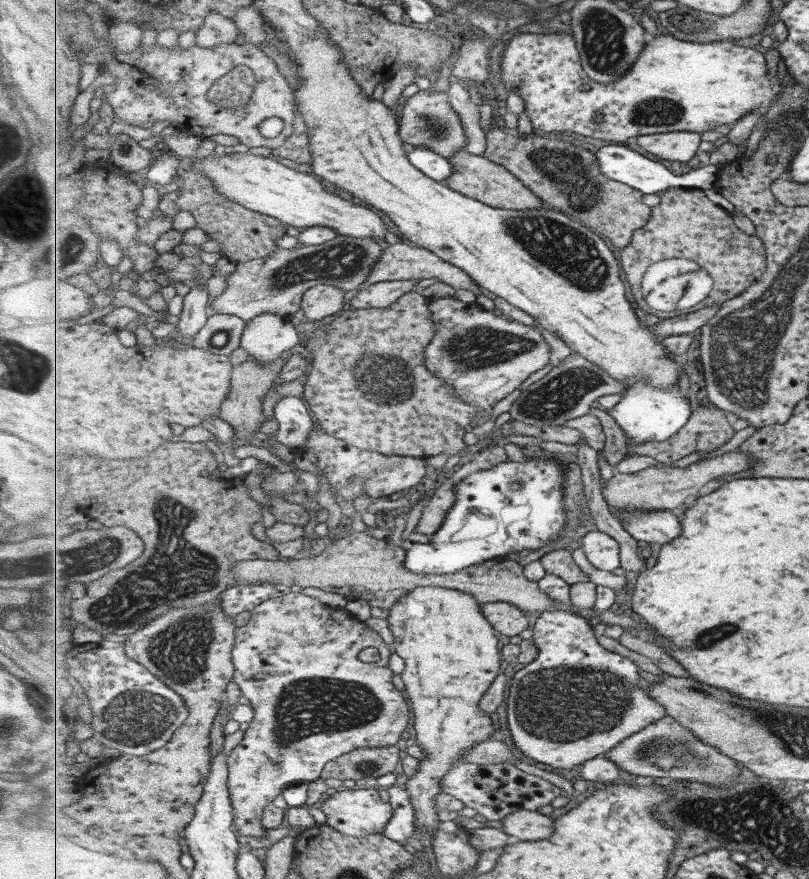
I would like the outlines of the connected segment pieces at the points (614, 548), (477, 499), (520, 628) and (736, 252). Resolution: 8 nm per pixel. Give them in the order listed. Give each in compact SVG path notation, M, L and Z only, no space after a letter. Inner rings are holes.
M589 531L580 542L593 566L606 571L621 567L620 542L613 535L605 531Z
M527 457L527 460L523 462L515 462L509 460L507 462L501 462L489 469L479 470L476 473L469 474L469 477L463 481L457 482L457 502L451 510L449 510L448 517L445 518L444 525L437 530L434 537L431 537L429 543L415 543L406 552L407 558L405 559L405 566L415 572L415 574L447 574L455 573L459 570L463 570L469 566L479 565L487 560L496 559L497 557L503 557L505 555L514 554L514 552L523 552L523 550L535 551L545 546L545 544L556 542L559 536L559 530L567 524L567 514L563 509L563 465L561 459L558 457ZM515 481L521 481L523 486L521 490L509 491L509 485Z
M510 602L484 603L485 618L504 636L519 636L529 628L528 612Z
M671 188L663 192L661 202L652 207L652 217L649 219L648 224L636 230L631 243L619 250L619 256L625 270L626 282L629 282L635 302L642 310L649 310L642 294L644 277L648 269L657 264L657 262L661 262L661 260L669 260L669 258L691 259L697 262L703 269L706 269L714 279L715 288L706 300L703 300L697 306L693 306L693 308L661 312L661 316L659 316L661 320L690 314L702 309L715 307L716 305L722 306L725 302L745 293L768 270L767 247L764 246L763 239L755 231L745 233L744 230L741 230L741 227L737 226L731 212L713 202L706 194L706 191L695 188Z

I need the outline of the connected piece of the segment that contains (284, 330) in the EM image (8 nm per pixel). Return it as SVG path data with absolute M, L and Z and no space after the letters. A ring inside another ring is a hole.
M263 314L246 324L242 348L263 364L271 364L299 342L297 322L280 315Z

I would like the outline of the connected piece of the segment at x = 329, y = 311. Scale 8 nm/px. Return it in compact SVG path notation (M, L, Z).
M321 285L309 289L302 302L303 319L323 320L327 316L341 313L345 308L346 290L338 286Z

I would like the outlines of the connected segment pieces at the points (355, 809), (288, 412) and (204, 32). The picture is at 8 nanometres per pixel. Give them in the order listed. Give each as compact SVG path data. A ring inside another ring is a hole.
M368 783L365 786L360 784L359 787L353 789L339 789L333 796L327 798L323 797L317 805L320 806L327 817L325 824L341 831L341 833L355 837L366 837L369 833L382 833L387 827L387 824L391 821L391 818L393 818L394 813L391 804L381 800L381 796L379 796L379 792L377 792L377 787L371 783Z
M283 396L275 404L274 417L279 423L276 433L279 442L299 451L307 448L311 432L319 427L303 397Z
M211 12L201 30L195 31L195 45L201 48L217 48L221 44L237 42L239 28L234 19L221 12Z

